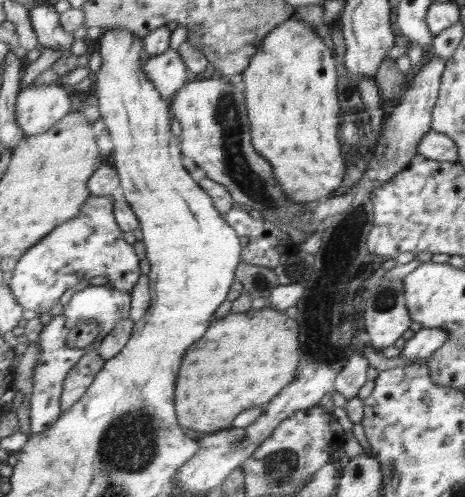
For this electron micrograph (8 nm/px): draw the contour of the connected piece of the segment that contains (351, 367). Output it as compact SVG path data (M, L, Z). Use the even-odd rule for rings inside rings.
M356 353L352 355L348 364L336 375L335 390L347 400L356 398L360 388L366 383L366 370L368 370L368 359Z

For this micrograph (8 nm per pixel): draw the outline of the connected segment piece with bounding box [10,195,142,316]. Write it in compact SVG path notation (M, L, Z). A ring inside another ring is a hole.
M92 195L75 219L61 224L42 243L21 256L10 283L25 310L34 310L38 316L50 314L70 288L98 276L105 276L114 288L133 292L142 278L141 260L134 245L124 238L124 229L116 218L116 200L117 196Z

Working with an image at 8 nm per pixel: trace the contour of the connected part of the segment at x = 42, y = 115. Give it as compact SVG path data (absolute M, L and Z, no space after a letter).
M34 84L24 88L17 104L17 115L27 136L49 132L65 116L74 112L73 98L68 86L54 84Z

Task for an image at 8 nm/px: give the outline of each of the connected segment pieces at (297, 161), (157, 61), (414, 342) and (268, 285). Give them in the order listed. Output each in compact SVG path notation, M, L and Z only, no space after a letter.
M294 16L280 23L266 36L258 54L241 74L242 86L247 88L247 107L254 149L262 156L268 156L268 160L272 160L271 167L284 196L292 202L304 205L304 202L312 200L318 202L318 198L338 188L346 166L340 156L338 144L338 74L328 46L320 38L316 38L316 32L306 26L306 22Z
M178 49L150 58L145 72L156 83L165 99L172 99L180 92L191 78L192 73Z
M424 328L408 340L405 340L404 347L400 354L404 358L427 359L434 351L437 351L447 339L447 330L442 328Z
M244 262L239 264L236 280L242 282L244 292L256 300L269 300L271 290L279 285L273 269Z

